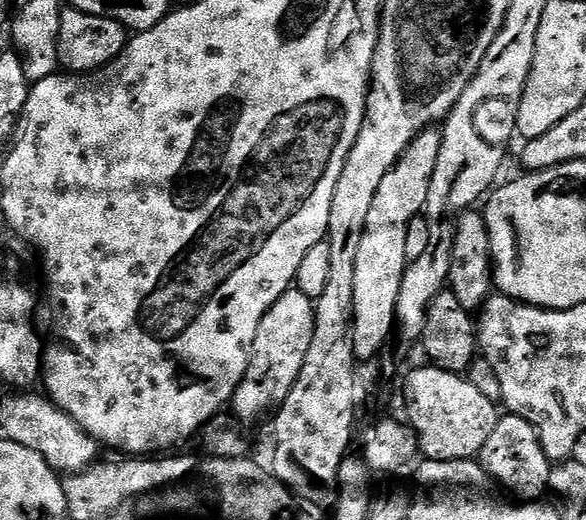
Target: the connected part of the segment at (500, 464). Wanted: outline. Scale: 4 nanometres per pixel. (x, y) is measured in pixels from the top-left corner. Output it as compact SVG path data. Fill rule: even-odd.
M506 413L498 417L491 436L487 436L487 444L483 444L479 461L486 475L494 483L506 486L513 495L521 500L537 500L544 491L550 489L548 476L551 469L549 457L543 452L543 444L539 444L539 436L535 428L523 416Z

